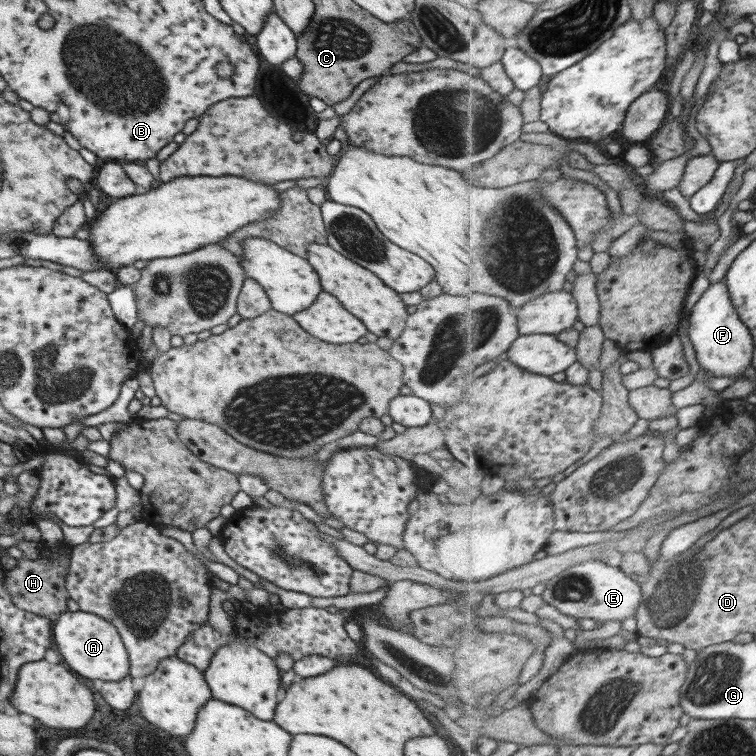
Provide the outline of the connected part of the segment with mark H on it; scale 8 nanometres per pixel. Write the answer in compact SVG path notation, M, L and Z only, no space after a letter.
M64 543L46 547L38 545L38 555L34 560L29 560L21 555L10 570L2 570L2 585L7 589L11 602L21 611L35 615L48 616L68 611L65 600L68 592L65 588L65 579L68 569L68 558L64 557Z

